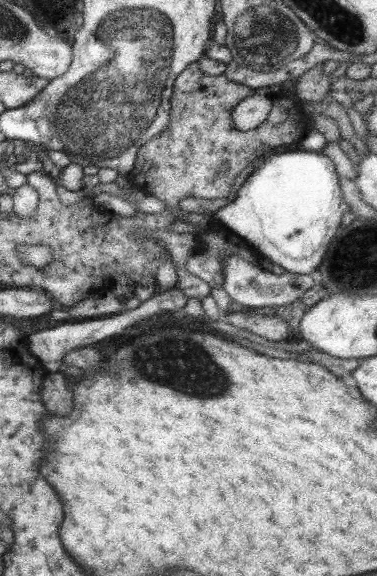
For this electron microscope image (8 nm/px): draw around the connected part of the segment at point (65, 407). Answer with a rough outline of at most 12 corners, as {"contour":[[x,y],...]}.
{"contour":[[49,372],[41,383],[41,402],[57,417],[73,409],[73,392],[64,372]]}

